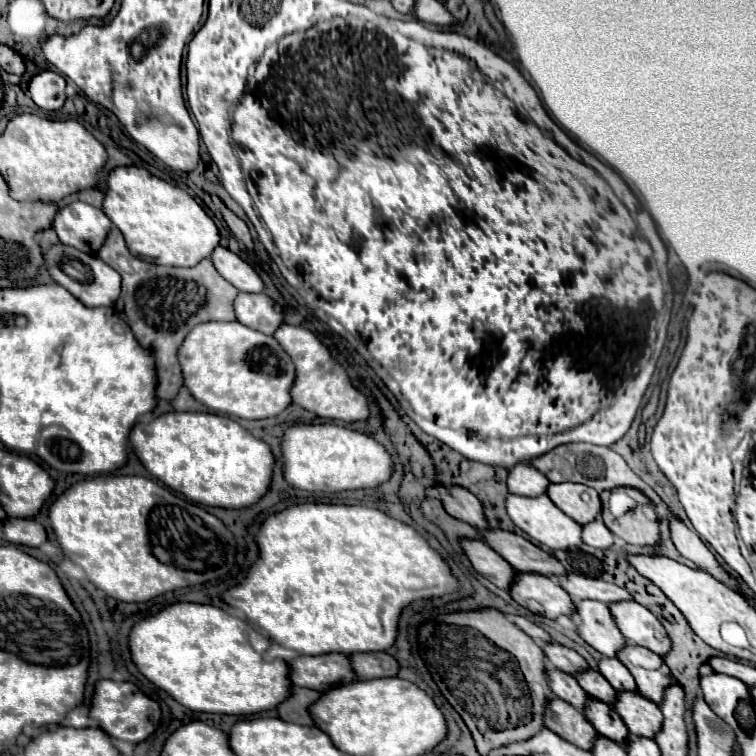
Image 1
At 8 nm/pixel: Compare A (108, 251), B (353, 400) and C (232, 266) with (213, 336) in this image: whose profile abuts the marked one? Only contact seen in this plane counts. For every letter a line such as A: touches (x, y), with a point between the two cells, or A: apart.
A: touches (187, 335)
B: touches (292, 365)
C: apart

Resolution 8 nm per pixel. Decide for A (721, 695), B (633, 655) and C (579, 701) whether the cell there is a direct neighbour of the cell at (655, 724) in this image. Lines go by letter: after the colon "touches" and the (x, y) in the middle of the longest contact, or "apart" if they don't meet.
A: apart
B: touches (648, 698)
C: apart

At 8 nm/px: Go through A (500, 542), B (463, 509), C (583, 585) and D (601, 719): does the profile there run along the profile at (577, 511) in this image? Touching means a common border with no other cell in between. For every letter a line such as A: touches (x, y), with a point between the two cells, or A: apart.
A: apart
B: apart
C: apart
D: apart

